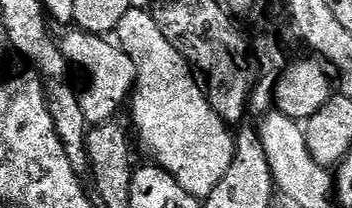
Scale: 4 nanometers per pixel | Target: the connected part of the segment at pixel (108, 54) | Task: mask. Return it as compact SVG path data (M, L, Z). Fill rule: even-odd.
M81 30L63 32L66 33L60 36L58 49L75 69L83 68L90 75L86 80L86 85L81 85L78 94L78 101L84 110L87 125L93 126L113 121L115 119L114 111L117 110L118 103L122 99L125 101L134 90L137 68L133 64L132 58L113 39L106 36L92 36L89 32Z

